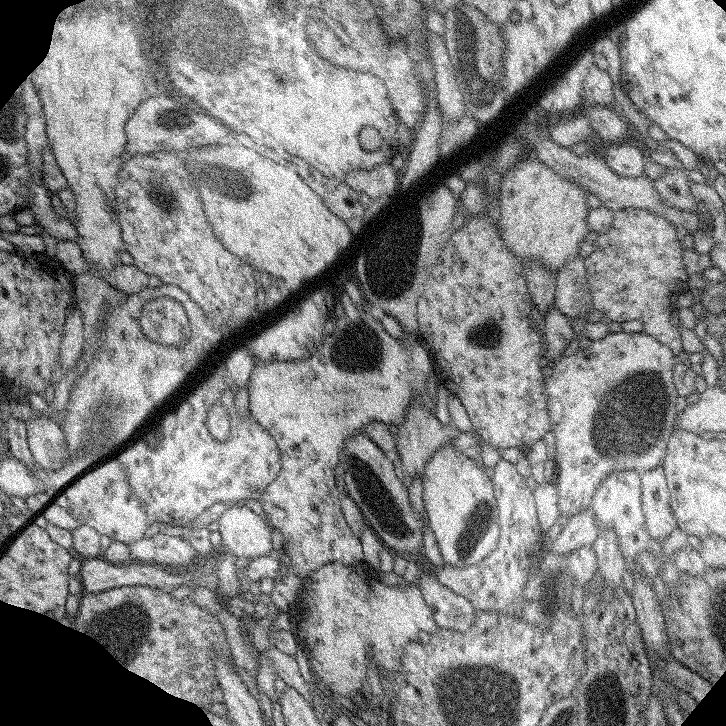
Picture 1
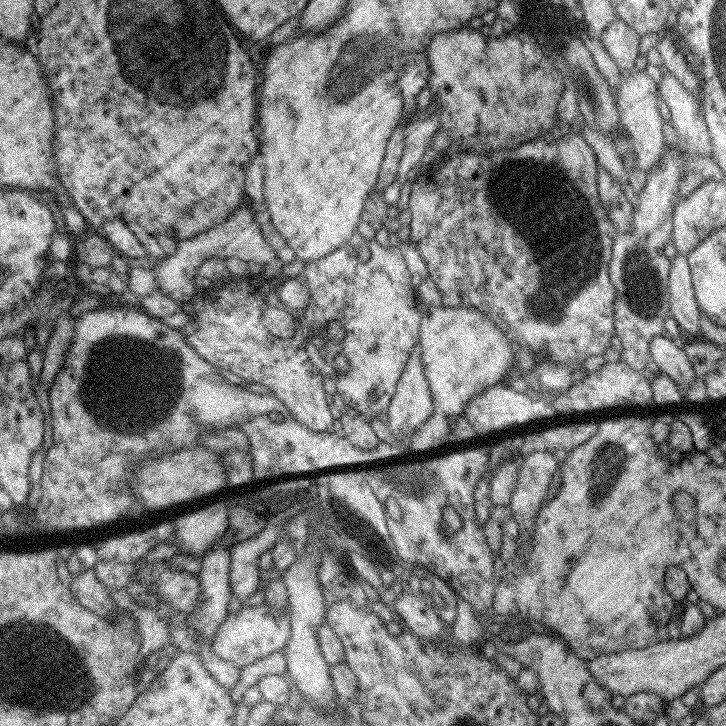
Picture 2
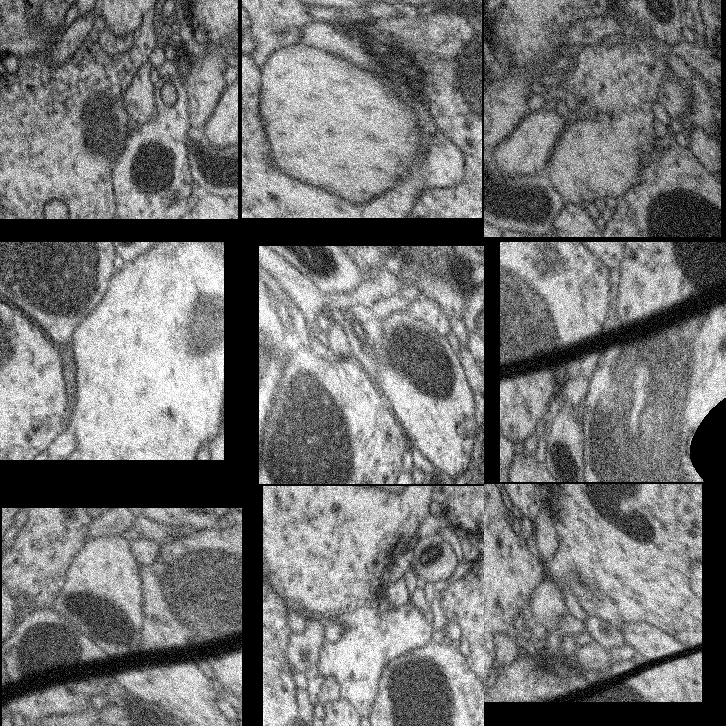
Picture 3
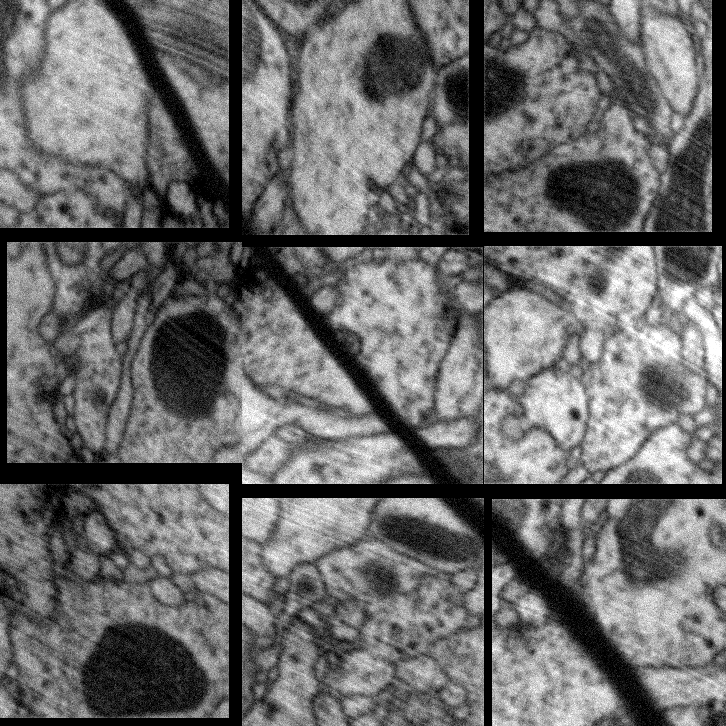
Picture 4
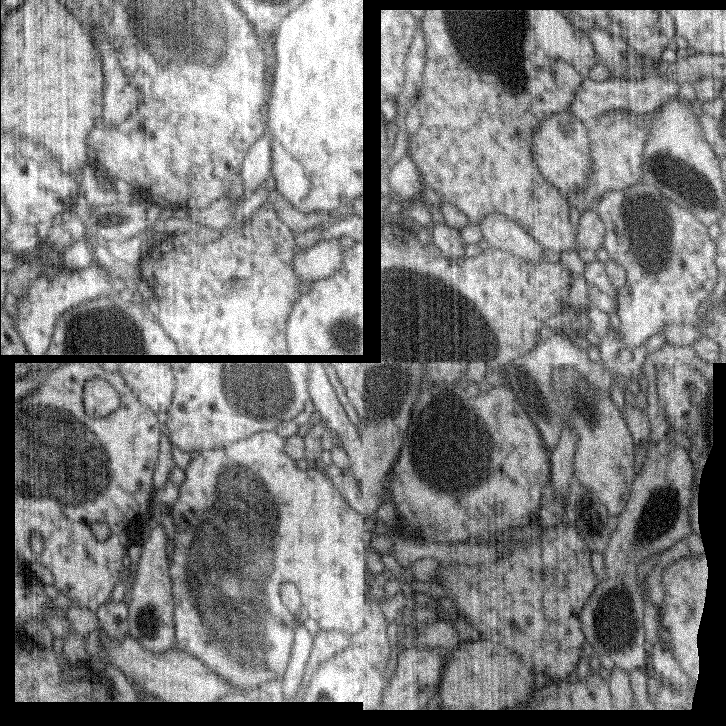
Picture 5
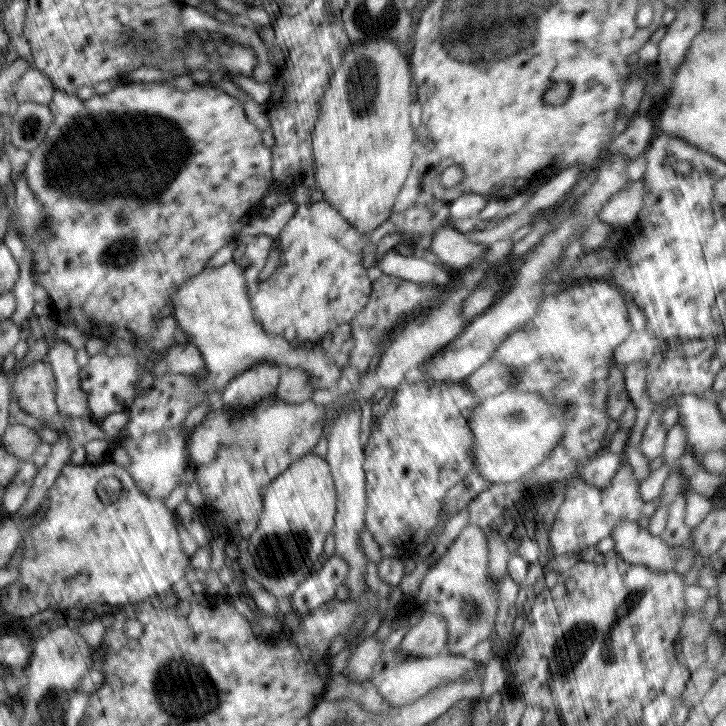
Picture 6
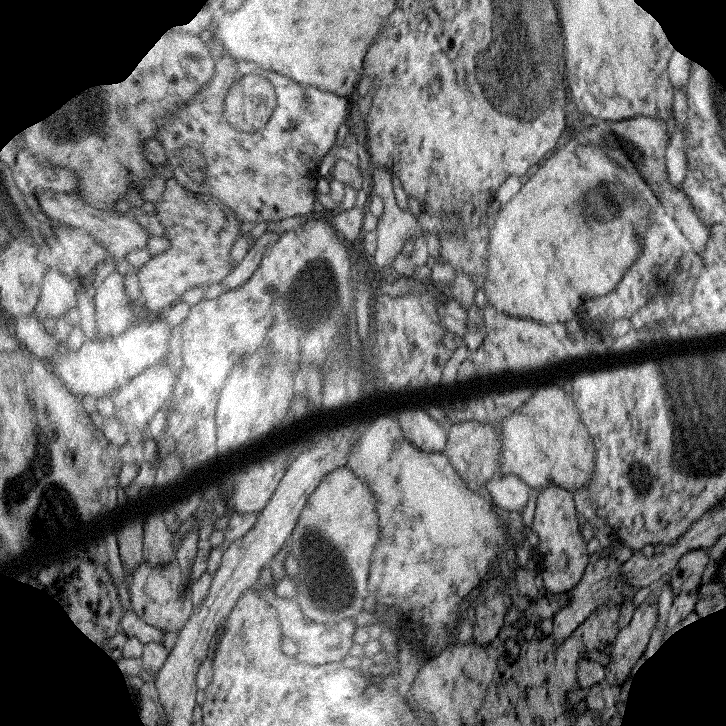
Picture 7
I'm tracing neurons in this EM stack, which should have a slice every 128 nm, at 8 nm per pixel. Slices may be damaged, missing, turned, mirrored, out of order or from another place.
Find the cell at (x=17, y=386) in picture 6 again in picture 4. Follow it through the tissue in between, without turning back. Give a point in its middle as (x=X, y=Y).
(x=673, y=536)

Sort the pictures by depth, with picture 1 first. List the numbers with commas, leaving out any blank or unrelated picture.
1, 6, 7, 2, 4, 5, 3

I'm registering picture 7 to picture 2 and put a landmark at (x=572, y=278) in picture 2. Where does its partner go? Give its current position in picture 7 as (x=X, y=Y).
(x=686, y=467)

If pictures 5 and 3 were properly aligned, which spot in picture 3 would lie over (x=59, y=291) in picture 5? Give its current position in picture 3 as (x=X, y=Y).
(x=379, y=642)

